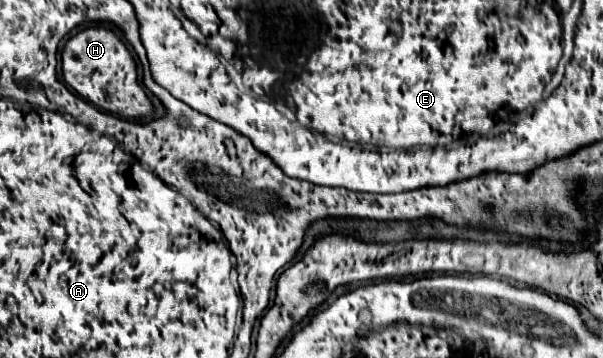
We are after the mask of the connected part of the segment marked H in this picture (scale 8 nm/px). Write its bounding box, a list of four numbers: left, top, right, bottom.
[61,28,153,118]

